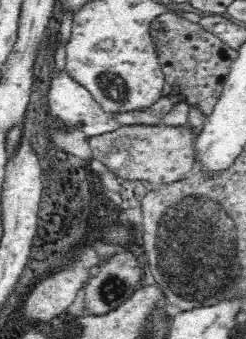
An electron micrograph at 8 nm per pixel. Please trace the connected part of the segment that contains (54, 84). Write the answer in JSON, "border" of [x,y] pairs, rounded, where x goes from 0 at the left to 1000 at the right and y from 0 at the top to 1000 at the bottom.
{"border":[[[264,209],[248,221],[228,215],[220,236],[207,242],[195,304],[207,333],[236,351],[232,366],[256,366],[264,378],[321,369],[321,383],[358,407],[398,401],[398,395],[463,389],[463,383],[492,378],[492,369],[459,348],[455,336],[415,324],[407,310],[382,298],[378,283],[366,280],[366,271],[289,236]]]}

